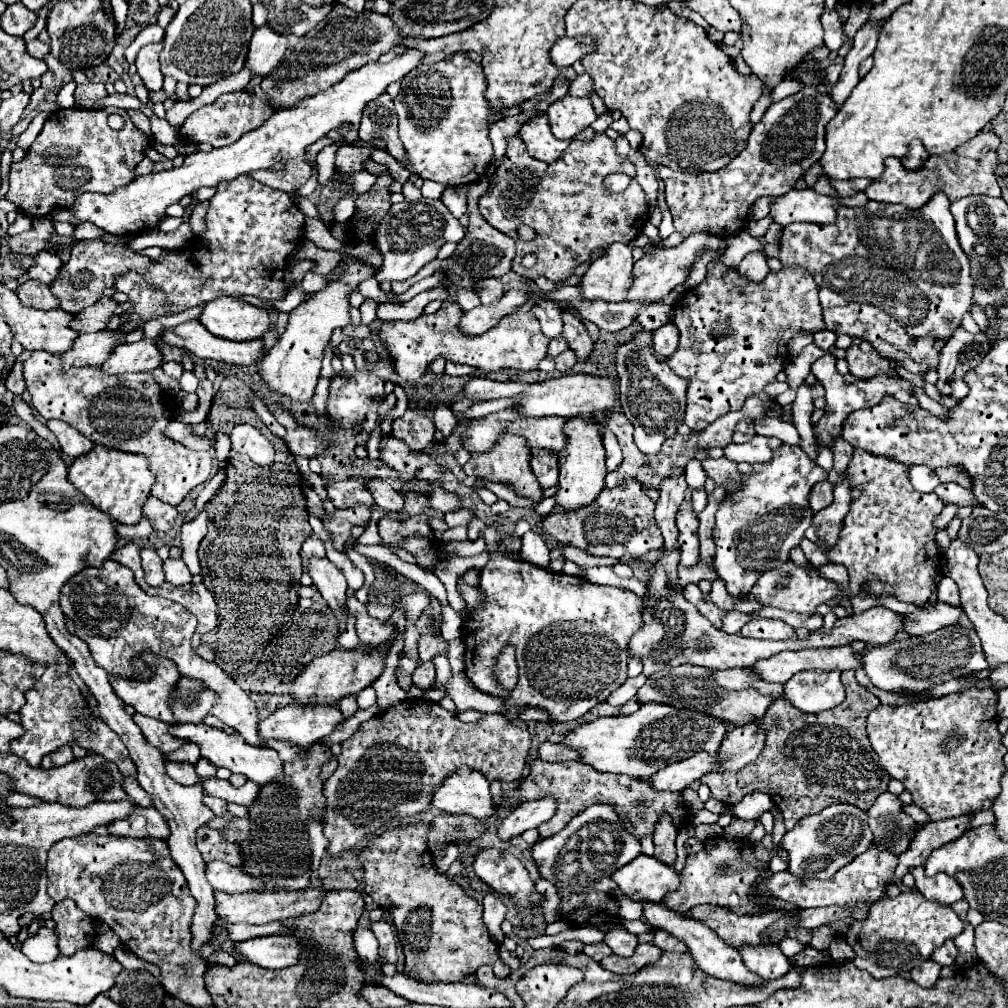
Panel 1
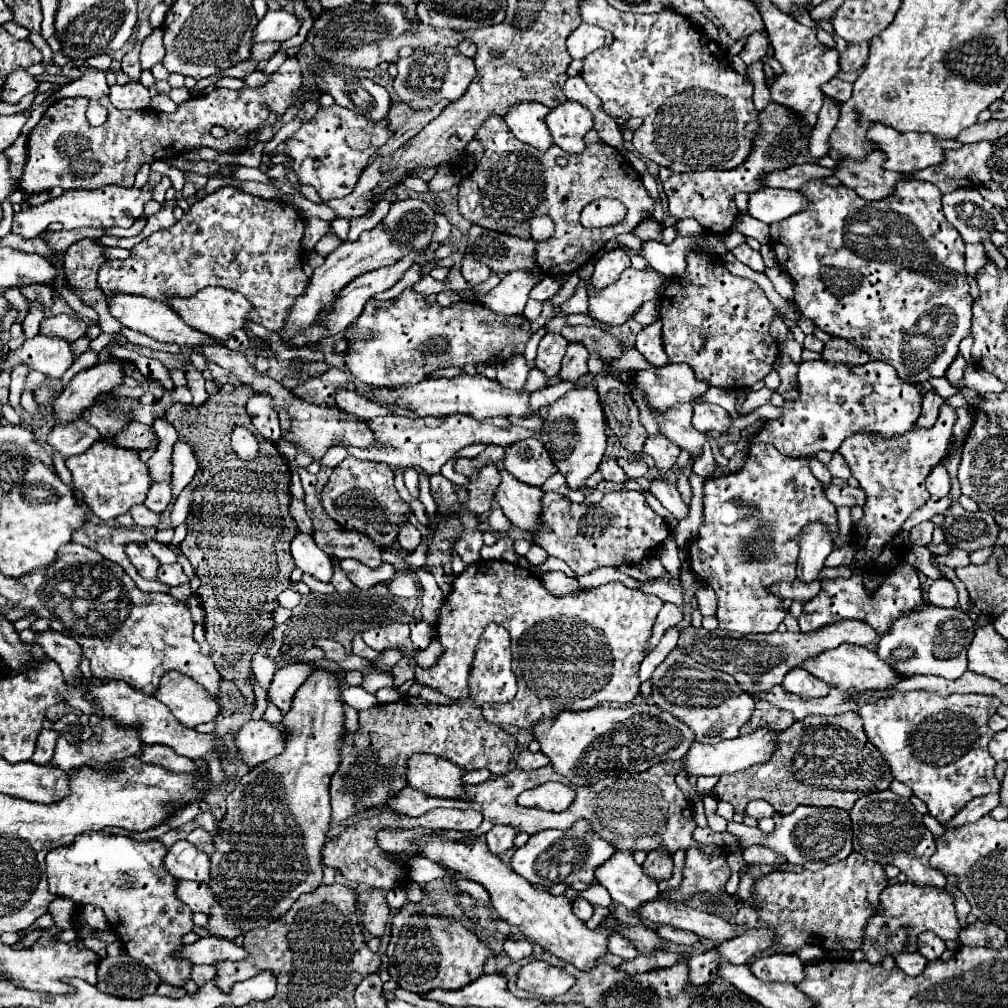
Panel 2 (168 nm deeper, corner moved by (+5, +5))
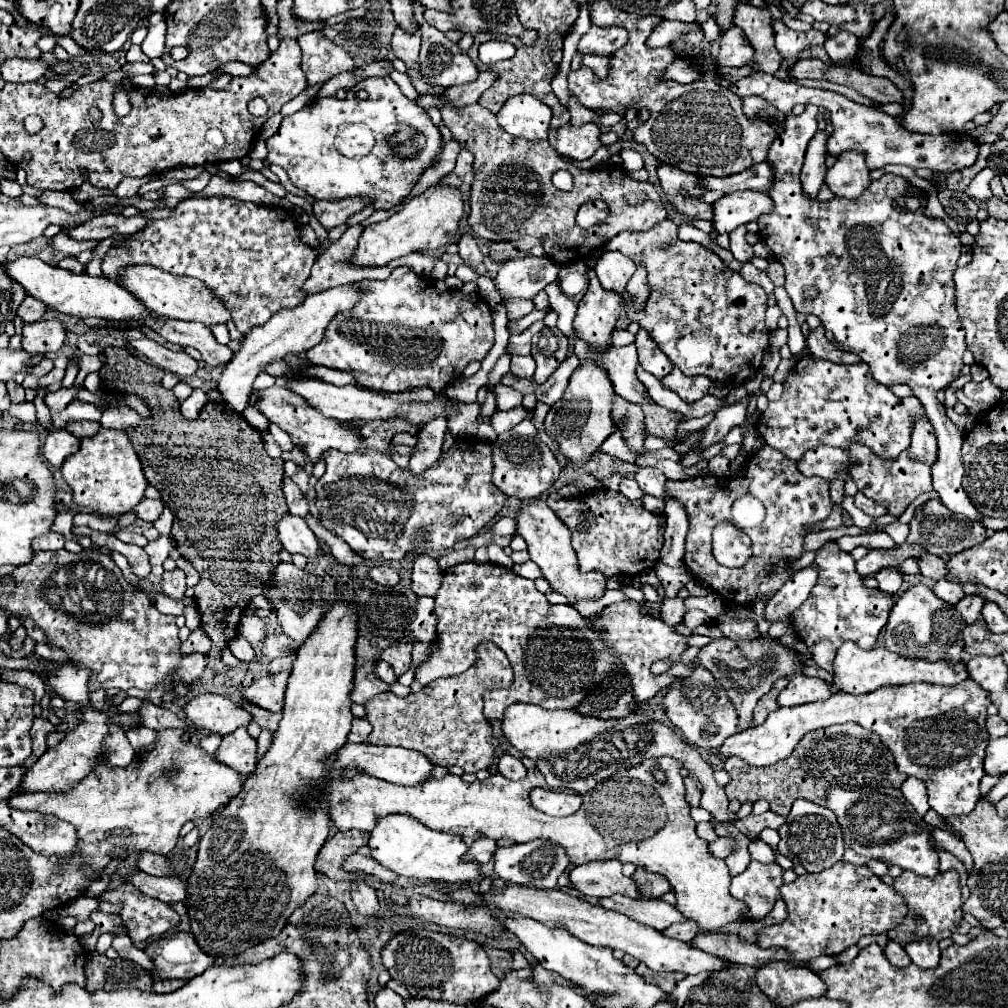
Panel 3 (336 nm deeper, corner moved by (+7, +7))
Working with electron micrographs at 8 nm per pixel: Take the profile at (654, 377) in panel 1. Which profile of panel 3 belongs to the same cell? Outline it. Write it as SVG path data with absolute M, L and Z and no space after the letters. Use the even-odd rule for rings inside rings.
M673 367L673 371L661 379L661 385L675 391L683 401L697 401L709 391L711 381L703 375L687 377L685 373L681 373L681 369Z

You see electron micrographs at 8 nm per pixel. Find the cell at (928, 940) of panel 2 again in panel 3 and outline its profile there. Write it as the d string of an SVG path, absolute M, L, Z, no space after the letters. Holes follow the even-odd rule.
M923 937L921 941L911 941L909 945L905 945L905 951L911 957L911 961L921 969L937 967L939 955L941 955L941 949L939 949L937 941L933 941L933 937Z

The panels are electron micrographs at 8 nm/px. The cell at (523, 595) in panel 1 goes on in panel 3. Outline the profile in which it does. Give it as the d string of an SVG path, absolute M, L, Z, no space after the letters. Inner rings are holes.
M461 563L445 571L441 589L435 595L435 615L437 615L437 639L431 643L427 659L419 663L415 679L427 687L437 679L457 675L457 671L467 669L475 663L475 645L483 639L493 641L499 645L507 659L511 661L511 667L515 671L515 681L509 689L499 691L487 691L483 695L485 701L485 717L489 721L501 721L505 715L505 709L513 703L533 703L543 709L575 709L585 697L605 679L611 675L627 675L631 687L633 687L633 699L637 701L649 701L657 691L669 687L673 679L687 677L697 661L683 665L679 663L679 655L687 649L685 637L677 635L673 627L667 627L661 619L643 613L643 607L649 607L649 601L621 601L613 603L601 613L597 613L591 619L585 619L575 607L571 605L551 605L545 595L541 595L531 579L525 579L511 569L495 563ZM657 659L673 659L673 667L667 669L663 675L655 677L651 673L651 663Z

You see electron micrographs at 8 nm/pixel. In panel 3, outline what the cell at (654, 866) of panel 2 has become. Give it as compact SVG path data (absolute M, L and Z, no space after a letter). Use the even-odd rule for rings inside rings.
M637 867L637 871L633 873L633 879L635 879L637 887L641 889L643 899L661 897L663 893L671 891L671 885L669 885L669 881L665 881L665 877L657 875L657 873L649 873L647 869L641 869L641 867Z

